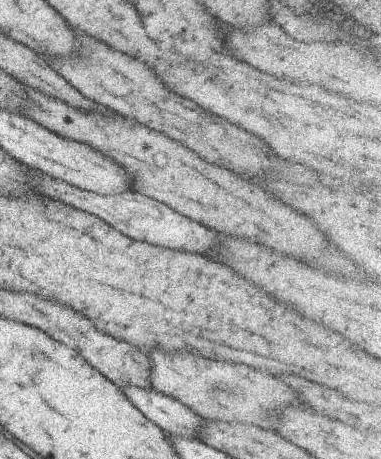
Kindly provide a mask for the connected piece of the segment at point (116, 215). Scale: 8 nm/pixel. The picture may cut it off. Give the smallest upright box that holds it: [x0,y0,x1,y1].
[32,172,218,254]

